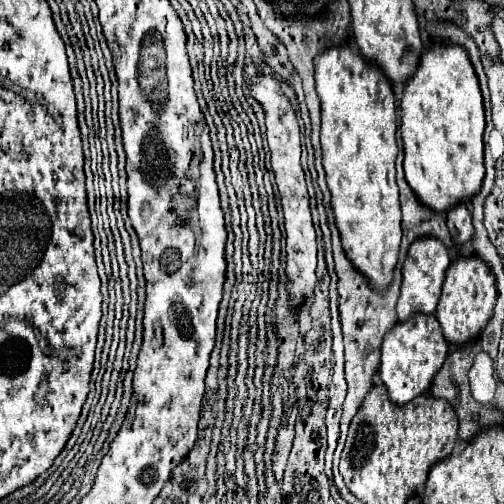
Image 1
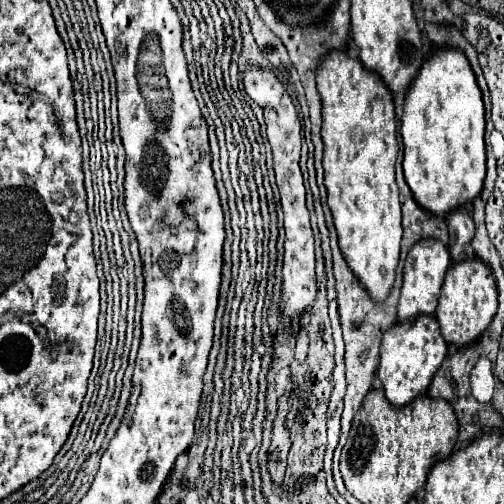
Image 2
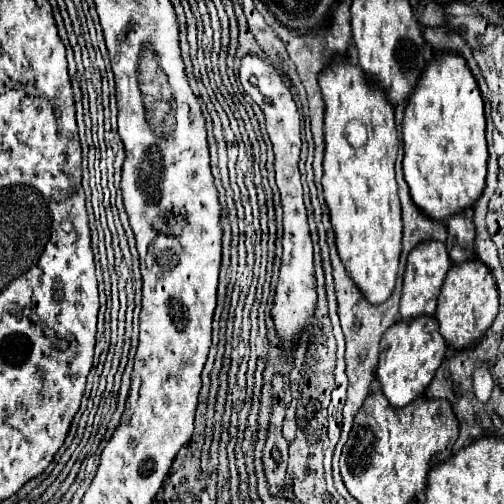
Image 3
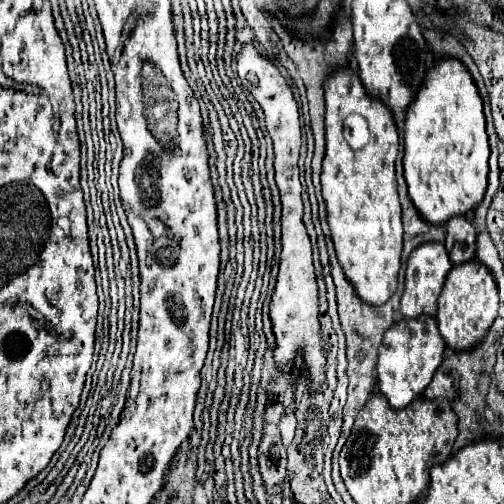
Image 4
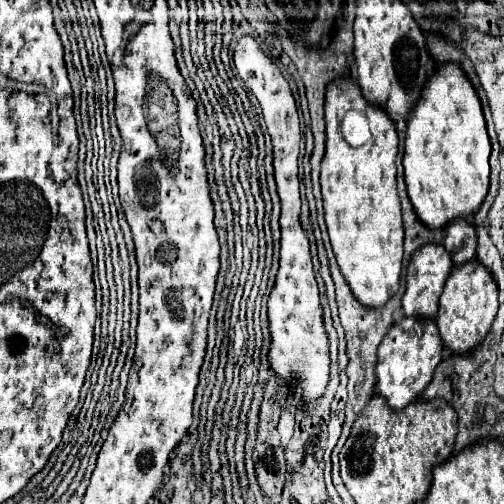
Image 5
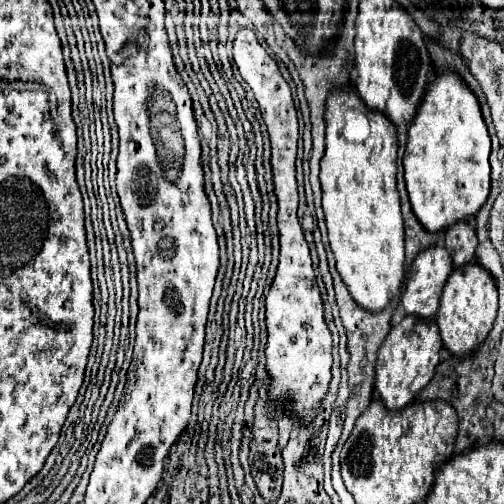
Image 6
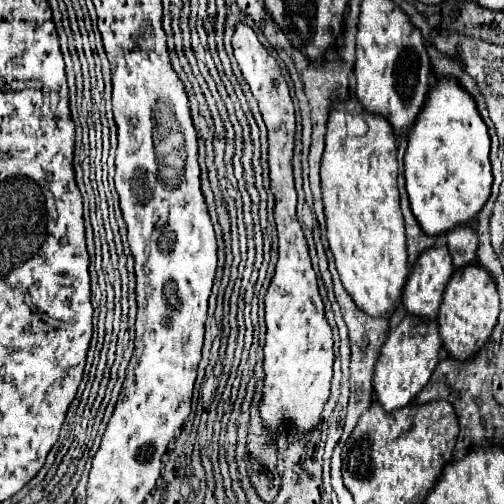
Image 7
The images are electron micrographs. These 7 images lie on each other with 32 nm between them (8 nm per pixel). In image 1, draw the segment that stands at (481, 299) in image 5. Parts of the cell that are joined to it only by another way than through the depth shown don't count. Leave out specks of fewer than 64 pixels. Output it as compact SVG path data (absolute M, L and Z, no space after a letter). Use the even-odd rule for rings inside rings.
M478 256L456 258L446 272L442 298L436 308L436 318L440 322L444 338L458 346L474 340L492 318L494 304L496 304L496 278L488 264L484 264Z

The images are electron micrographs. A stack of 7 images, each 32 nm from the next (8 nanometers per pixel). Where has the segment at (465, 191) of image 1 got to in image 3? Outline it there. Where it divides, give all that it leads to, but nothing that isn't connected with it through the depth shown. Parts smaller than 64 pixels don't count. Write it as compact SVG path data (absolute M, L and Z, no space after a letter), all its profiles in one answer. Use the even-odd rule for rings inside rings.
M442 52L426 66L404 110L402 140L404 178L410 196L432 220L448 220L452 214L460 214L480 200L488 172L484 102L462 56Z

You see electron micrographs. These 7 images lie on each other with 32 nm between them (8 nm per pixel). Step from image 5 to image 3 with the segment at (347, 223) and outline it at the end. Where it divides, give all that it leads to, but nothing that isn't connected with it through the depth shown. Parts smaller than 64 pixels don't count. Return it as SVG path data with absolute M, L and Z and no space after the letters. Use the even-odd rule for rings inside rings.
M336 60L330 64L320 76L320 88L326 102L326 118L324 118L324 198L330 212L330 224L336 236L336 248L342 264L346 264L348 276L356 282L360 294L370 304L382 304L394 292L398 262L402 252L402 218L400 218L400 200L398 200L398 186L394 180L394 162L398 154L398 130L394 122L394 108L388 104L382 90L372 88L360 66L352 66L348 60ZM352 118L360 118L368 128L368 142L356 150L346 140L346 124Z

